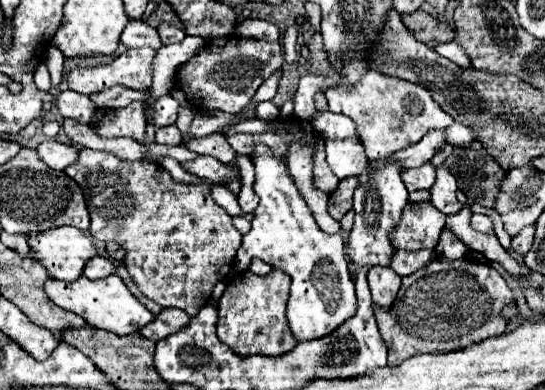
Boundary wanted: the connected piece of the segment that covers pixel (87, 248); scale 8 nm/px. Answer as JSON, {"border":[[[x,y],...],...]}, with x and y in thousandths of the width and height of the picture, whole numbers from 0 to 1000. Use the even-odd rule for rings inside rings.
{"border":[[[105,582],[79,597],[50,597],[53,628],[97,715],[138,721],[152,685],[178,654],[171,608],[141,582]]]}

